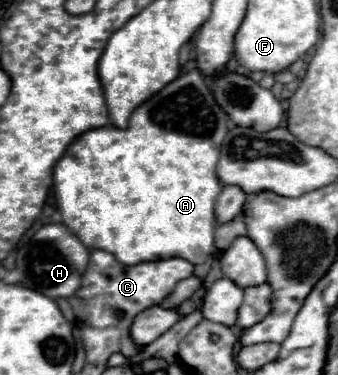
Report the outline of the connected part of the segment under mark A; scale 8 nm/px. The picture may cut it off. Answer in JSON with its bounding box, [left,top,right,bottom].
[54,70,228,266]

